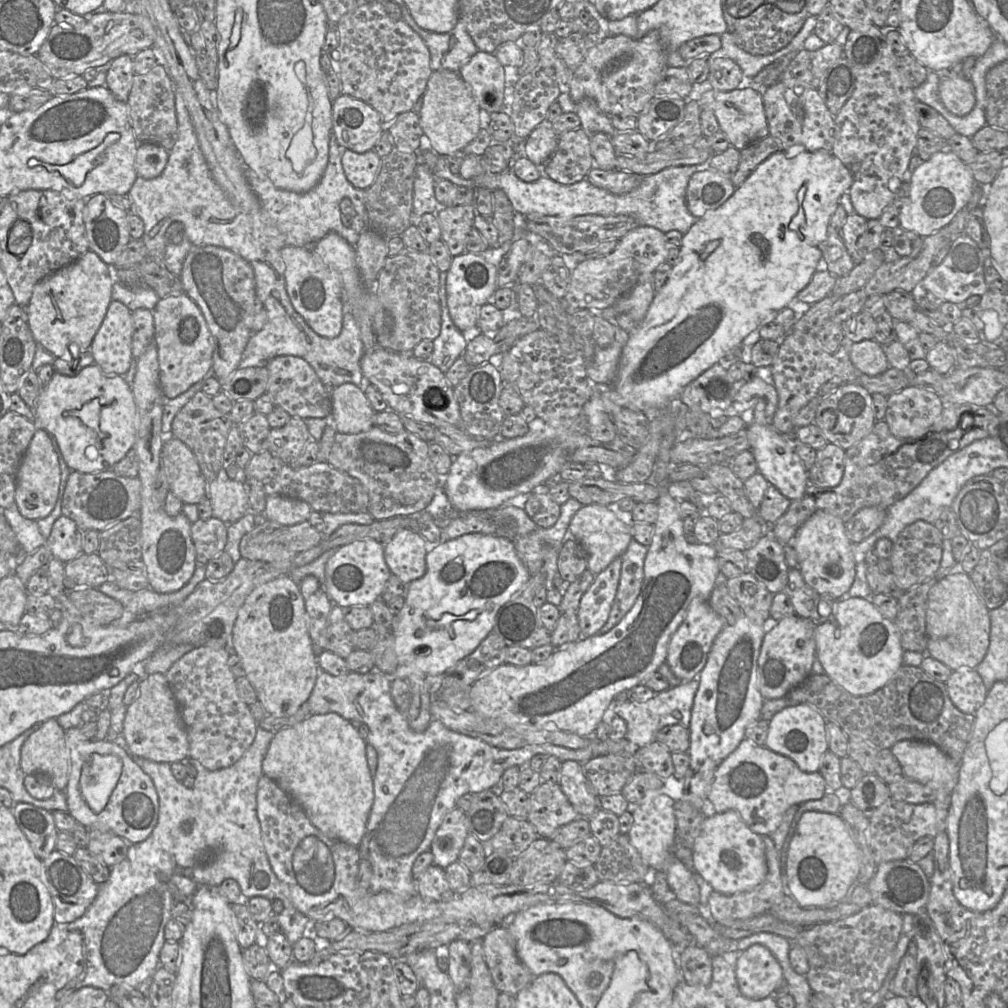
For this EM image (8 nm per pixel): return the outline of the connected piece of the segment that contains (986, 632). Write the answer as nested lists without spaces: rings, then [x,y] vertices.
[[[959,571],[938,580],[928,592],[926,613],[927,653],[952,671],[975,668],[990,642],[989,609],[978,594],[970,574]]]

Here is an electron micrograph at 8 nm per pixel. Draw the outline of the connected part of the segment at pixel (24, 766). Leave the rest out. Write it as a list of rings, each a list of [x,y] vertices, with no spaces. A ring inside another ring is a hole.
[[[56,718],[43,722],[21,747],[21,769],[25,775],[45,774],[55,788],[64,791],[69,778],[69,753],[65,730]]]

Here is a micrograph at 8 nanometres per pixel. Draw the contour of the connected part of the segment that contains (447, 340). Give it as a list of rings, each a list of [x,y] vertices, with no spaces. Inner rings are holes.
[[[440,271],[439,274],[439,300],[441,308],[441,326],[439,335],[432,340],[433,351],[426,359],[437,367],[442,373],[448,371],[454,361],[462,356],[466,340],[462,332],[454,325],[448,311],[446,301],[446,277],[447,272]]]

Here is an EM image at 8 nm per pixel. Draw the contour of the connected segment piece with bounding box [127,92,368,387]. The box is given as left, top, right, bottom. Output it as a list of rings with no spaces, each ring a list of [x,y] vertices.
[[[181,93],[175,94],[175,110],[178,121],[178,136],[174,147],[169,152],[167,164],[162,173],[152,179],[137,177],[127,193],[132,203],[132,210],[144,223],[144,234],[141,237],[148,254],[147,260],[162,263],[166,246],[165,233],[172,222],[184,224],[187,238],[195,246],[214,245],[231,250],[247,260],[253,270],[256,281],[256,297],[263,303],[267,311],[267,321],[260,331],[253,332],[243,352],[243,359],[239,367],[265,366],[266,362],[276,356],[294,355],[303,358],[314,369],[323,384],[336,387],[344,383],[353,383],[359,387],[363,376],[360,360],[364,354],[364,347],[360,339],[360,329],[354,316],[347,311],[347,304],[343,305],[342,328],[335,338],[325,338],[318,335],[306,323],[303,317],[294,309],[287,294],[285,284],[285,263],[281,256],[281,249],[285,246],[311,246],[330,232],[343,237],[352,247],[356,245],[359,234],[350,227],[342,224],[340,202],[343,198],[351,200],[356,214],[361,216],[368,227],[365,208],[366,191],[355,188],[346,178],[341,157],[345,148],[341,147],[333,132],[329,140],[328,163],[319,182],[305,193],[295,193],[282,190],[273,185],[266,177],[260,177],[251,169],[245,169],[245,176],[251,189],[259,200],[258,212],[245,212],[236,207],[223,190],[212,178],[207,162],[201,152],[198,139],[191,122],[189,112]]]

